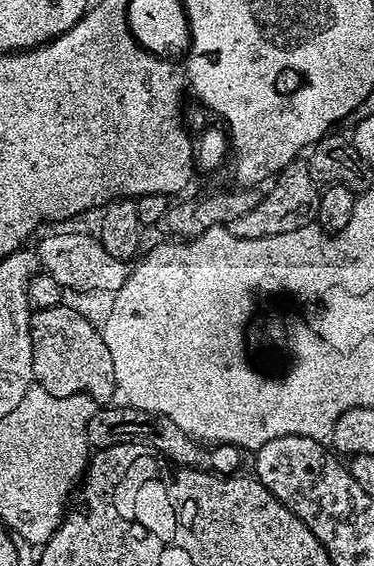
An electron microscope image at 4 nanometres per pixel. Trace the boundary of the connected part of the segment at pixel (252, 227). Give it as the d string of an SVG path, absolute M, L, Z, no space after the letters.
M305 158L294 159L283 171L279 171L272 186L274 188L267 195L263 194L259 198L252 213L246 213L244 217L237 218L236 221L232 221L228 225L236 237L259 239L260 237L288 233L292 229L309 227L317 220L320 187L314 183Z

